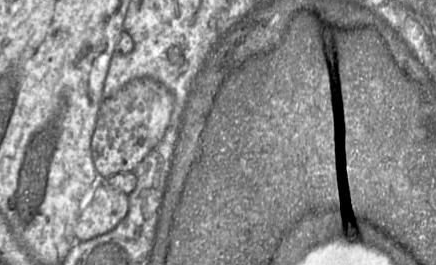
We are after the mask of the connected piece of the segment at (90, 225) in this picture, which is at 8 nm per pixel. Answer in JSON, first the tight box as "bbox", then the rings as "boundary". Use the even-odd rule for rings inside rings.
{"bbox":[76,181,128,241],"boundary":[[[104,181],[99,183],[76,222],[76,241],[86,241],[111,231],[124,219],[128,209],[128,194]]]}

